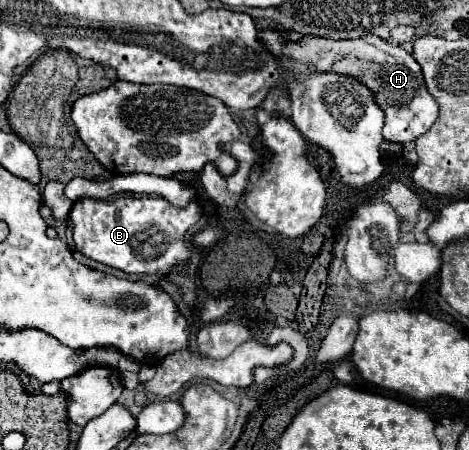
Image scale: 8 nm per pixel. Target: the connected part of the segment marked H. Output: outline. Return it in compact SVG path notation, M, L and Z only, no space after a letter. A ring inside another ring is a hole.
M264 29L260 31L260 43L272 55L302 61L314 71L334 71L360 79L360 83L364 83L372 91L372 95L376 95L376 103L380 103L380 109L386 115L382 129L386 141L416 141L432 127L438 117L438 105L426 89L422 69L414 55L376 35L366 35L360 39L328 39L304 35L298 41L290 41L280 31Z

